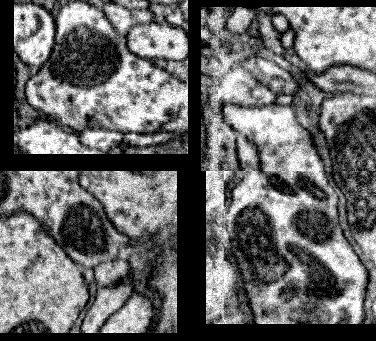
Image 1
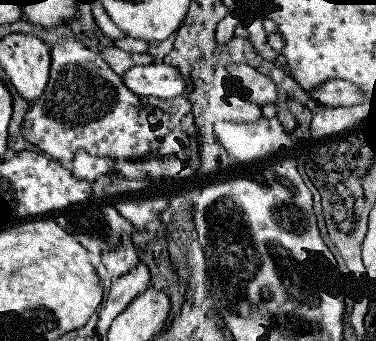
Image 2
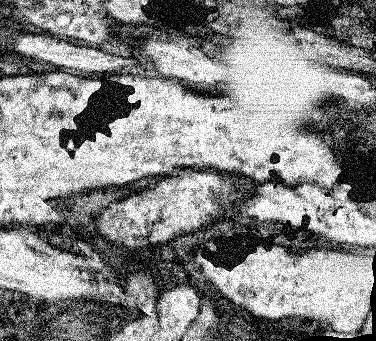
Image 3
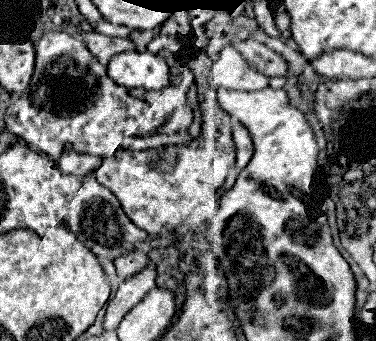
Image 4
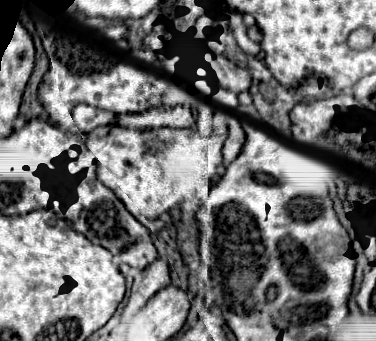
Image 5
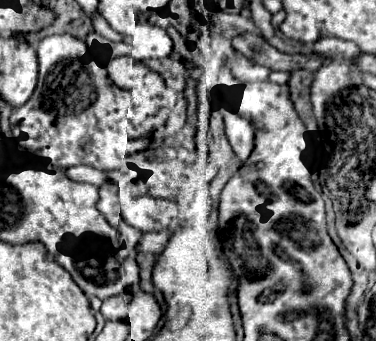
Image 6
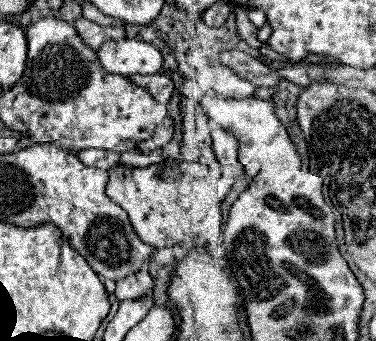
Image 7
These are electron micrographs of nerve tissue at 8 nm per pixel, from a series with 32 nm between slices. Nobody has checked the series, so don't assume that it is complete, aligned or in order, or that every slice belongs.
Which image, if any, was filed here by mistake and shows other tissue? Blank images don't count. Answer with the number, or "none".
3

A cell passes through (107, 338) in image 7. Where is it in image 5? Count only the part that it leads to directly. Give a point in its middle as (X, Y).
(146, 285)

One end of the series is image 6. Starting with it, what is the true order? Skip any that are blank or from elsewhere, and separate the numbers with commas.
6, 7, 1, 4, 2, 5

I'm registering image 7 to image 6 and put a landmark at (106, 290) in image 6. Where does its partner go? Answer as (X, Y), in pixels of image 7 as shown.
(118, 276)

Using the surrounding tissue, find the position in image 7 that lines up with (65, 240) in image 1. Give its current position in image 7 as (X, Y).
(88, 249)

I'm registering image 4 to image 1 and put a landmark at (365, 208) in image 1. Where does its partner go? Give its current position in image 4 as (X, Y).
(355, 215)

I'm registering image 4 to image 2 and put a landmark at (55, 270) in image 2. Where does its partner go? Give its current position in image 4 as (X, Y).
(68, 276)

